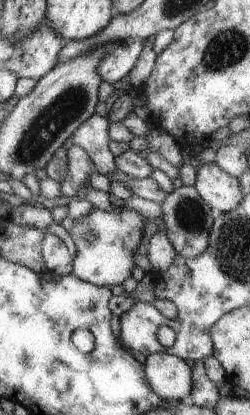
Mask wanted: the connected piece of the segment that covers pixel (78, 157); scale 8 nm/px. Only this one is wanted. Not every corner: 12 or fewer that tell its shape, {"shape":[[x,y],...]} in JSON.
{"shape":[[82,147],[67,153],[63,195],[75,196],[98,170]]}

